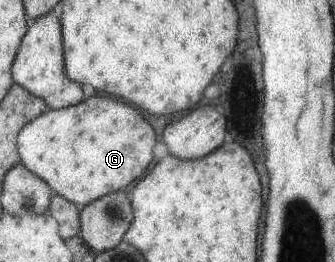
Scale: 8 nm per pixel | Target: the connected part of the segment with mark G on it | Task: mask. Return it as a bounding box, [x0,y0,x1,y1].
[16,95,154,208]

